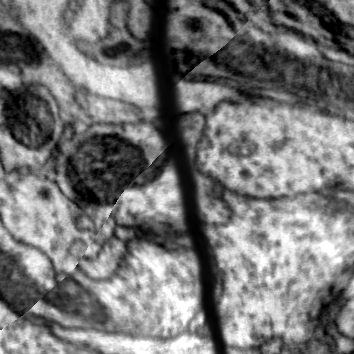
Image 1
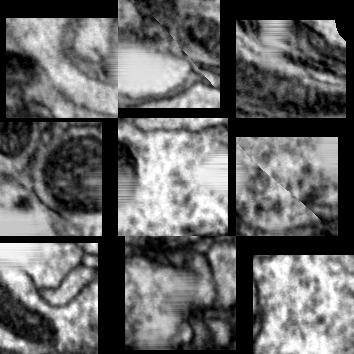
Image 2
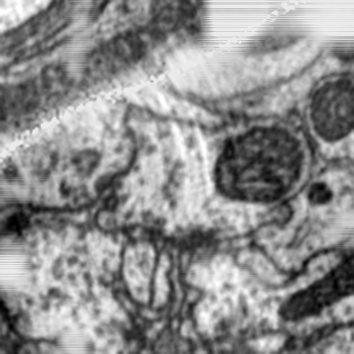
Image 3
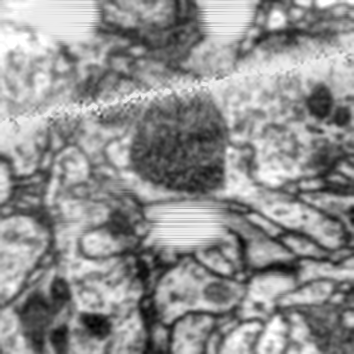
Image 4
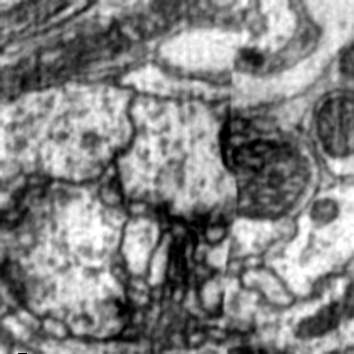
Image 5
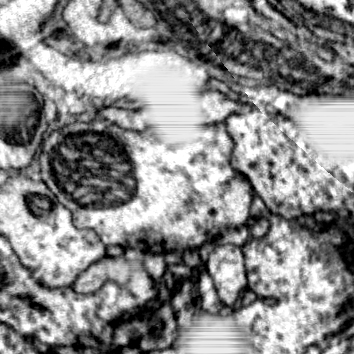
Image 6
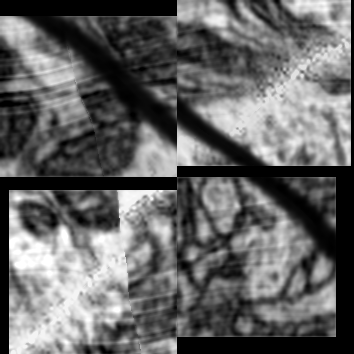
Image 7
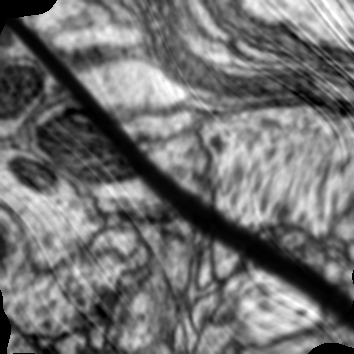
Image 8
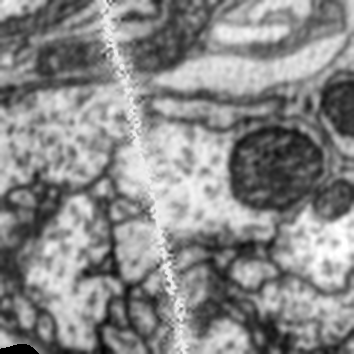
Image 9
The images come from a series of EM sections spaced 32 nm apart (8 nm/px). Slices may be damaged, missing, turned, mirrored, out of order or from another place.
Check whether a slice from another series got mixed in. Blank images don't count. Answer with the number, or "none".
4

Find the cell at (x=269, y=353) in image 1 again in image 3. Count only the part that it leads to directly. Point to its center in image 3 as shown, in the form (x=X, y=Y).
(x=54, y=353)

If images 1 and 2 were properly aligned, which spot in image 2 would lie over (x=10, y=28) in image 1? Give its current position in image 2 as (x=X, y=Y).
(x=12, y=49)

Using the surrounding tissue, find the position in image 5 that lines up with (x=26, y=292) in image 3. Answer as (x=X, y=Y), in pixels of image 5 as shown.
(x=34, y=271)

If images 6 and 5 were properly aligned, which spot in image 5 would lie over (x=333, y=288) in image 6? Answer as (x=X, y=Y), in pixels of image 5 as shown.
(x=30, y=252)

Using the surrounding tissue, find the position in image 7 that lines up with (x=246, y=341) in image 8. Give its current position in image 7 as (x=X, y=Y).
(x=247, y=297)

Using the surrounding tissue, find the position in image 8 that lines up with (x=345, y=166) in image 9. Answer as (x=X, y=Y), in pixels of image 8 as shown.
(x=11, y=143)

